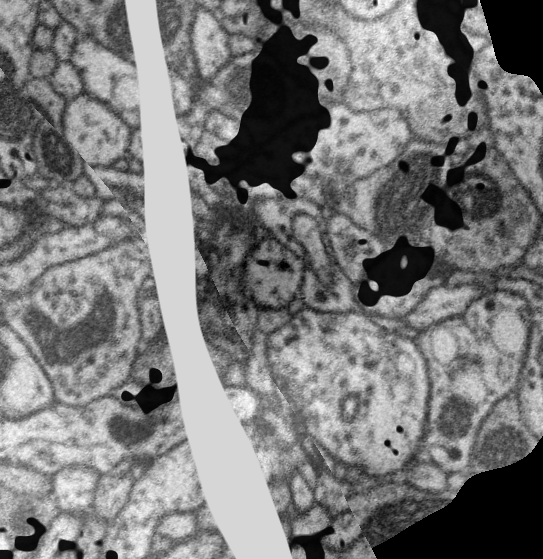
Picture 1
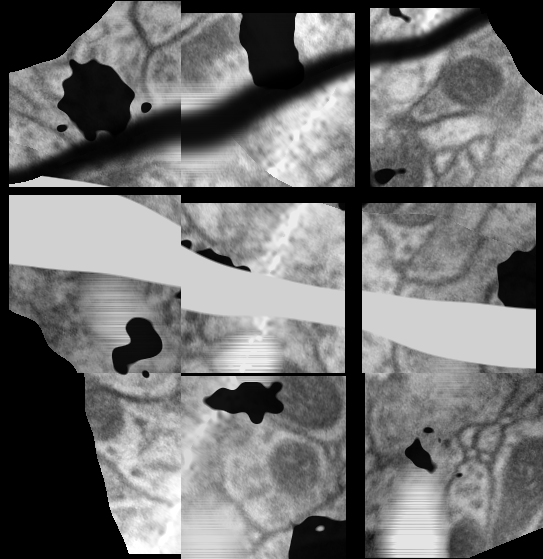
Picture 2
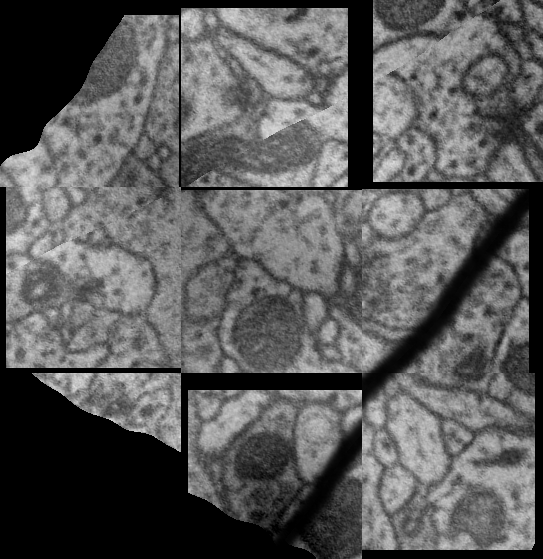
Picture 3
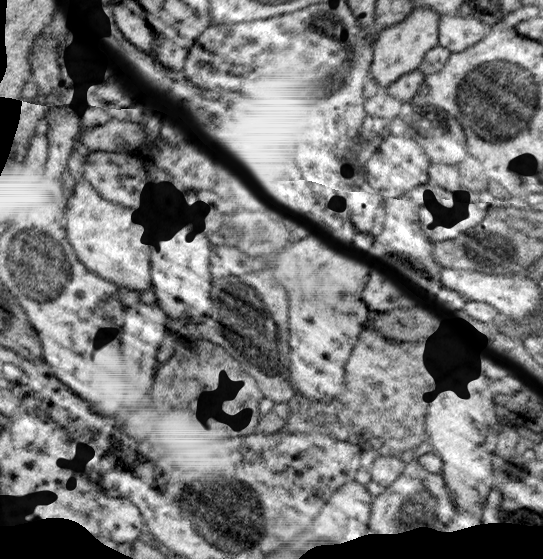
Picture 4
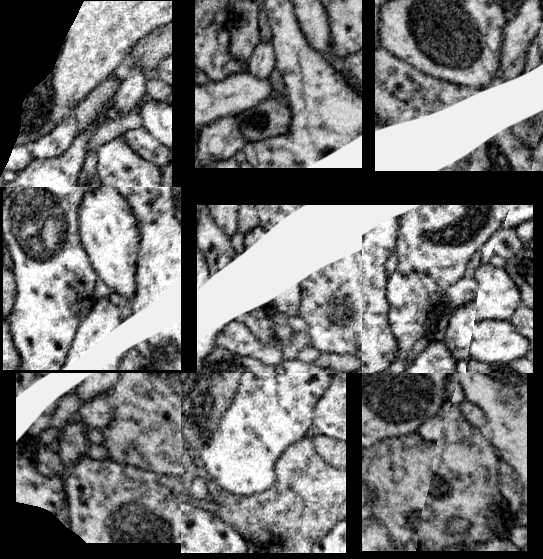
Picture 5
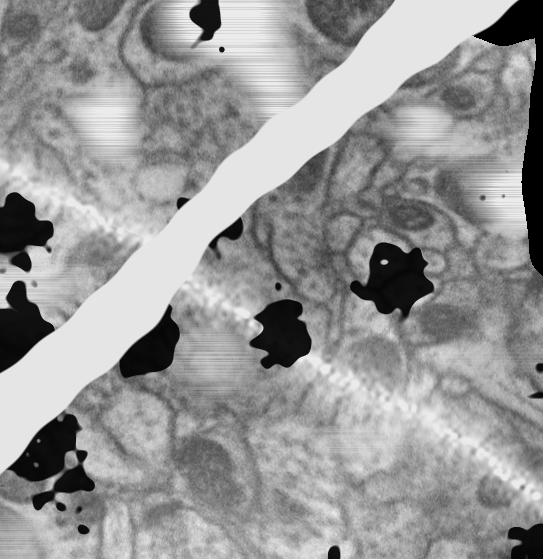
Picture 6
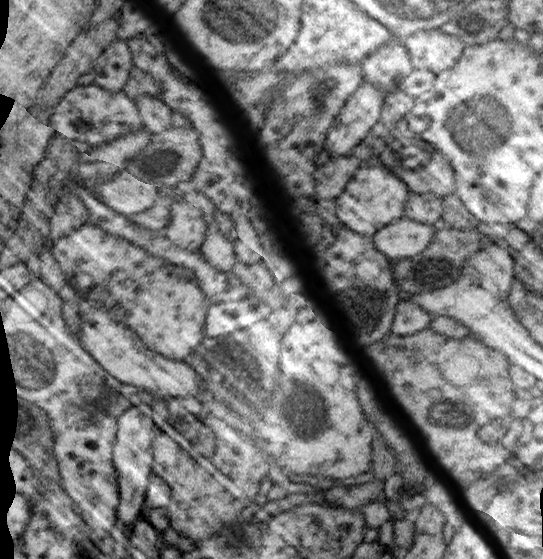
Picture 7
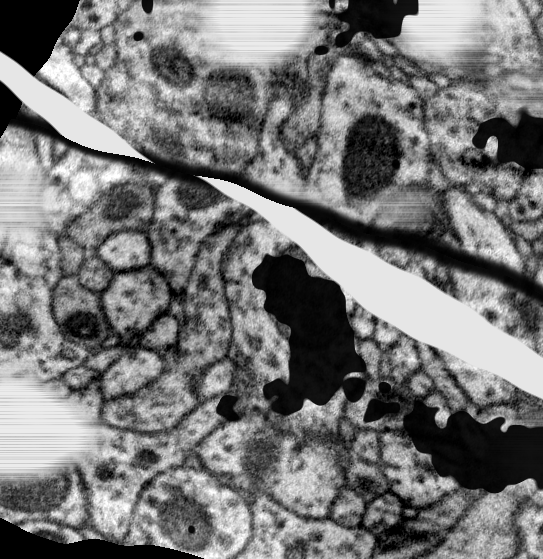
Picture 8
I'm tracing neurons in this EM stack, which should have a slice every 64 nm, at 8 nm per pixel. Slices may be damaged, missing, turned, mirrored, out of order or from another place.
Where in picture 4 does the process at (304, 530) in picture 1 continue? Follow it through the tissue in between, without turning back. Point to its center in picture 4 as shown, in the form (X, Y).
(79, 318)

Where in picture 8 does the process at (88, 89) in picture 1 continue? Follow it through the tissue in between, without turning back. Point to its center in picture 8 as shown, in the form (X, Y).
(123, 250)

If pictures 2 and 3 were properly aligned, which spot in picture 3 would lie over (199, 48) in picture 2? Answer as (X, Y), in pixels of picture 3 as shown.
(480, 340)

